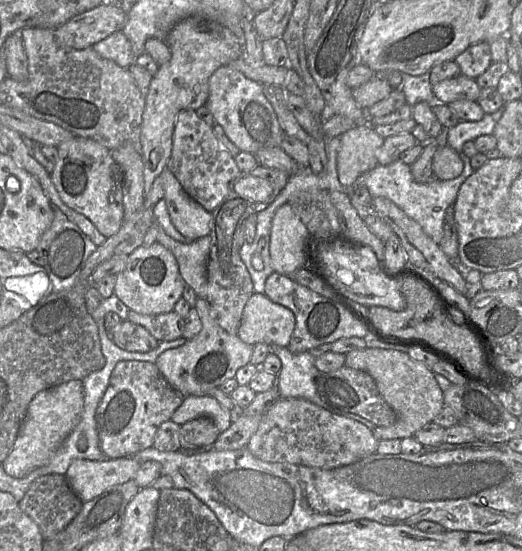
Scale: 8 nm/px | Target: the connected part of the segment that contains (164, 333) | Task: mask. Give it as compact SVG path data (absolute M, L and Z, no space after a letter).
M129 310L127 320L144 327L159 342L176 340L182 337L184 331L184 319L174 311L143 315Z

